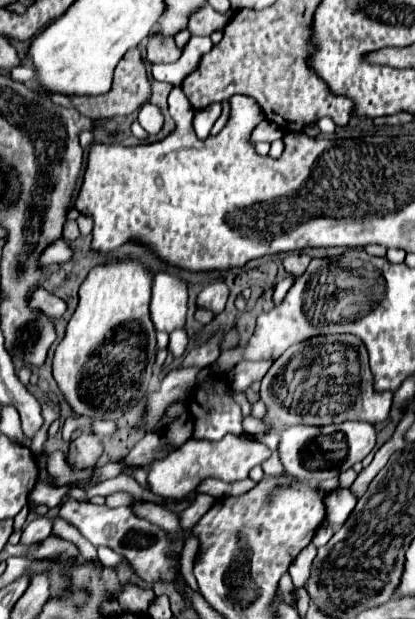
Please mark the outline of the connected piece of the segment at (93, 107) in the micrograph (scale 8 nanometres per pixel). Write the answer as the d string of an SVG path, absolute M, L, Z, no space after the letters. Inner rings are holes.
M131 48L117 64L115 68L115 74L113 74L113 86L107 94L103 96L75 96L75 98L69 98L69 96L61 96L61 94L53 94L51 100L63 108L77 108L79 114L91 118L91 120L99 120L99 118L111 118L111 116L123 116L123 114L131 114L135 112L141 104L145 104L145 100L149 100L149 94L151 94L151 86L147 82L147 72L145 72L145 66L143 66L143 60L141 60L141 52L139 48Z

